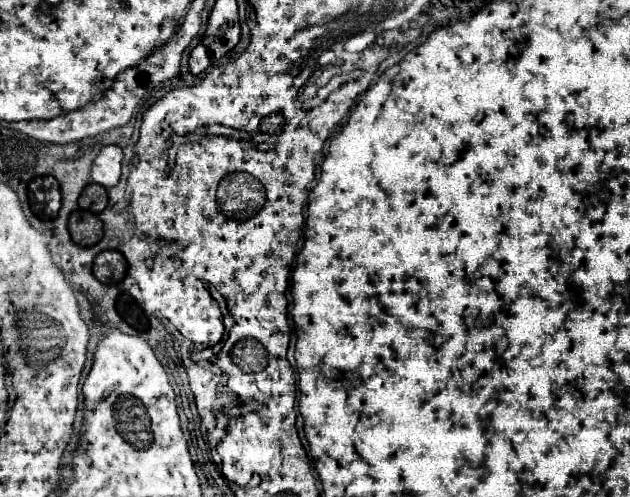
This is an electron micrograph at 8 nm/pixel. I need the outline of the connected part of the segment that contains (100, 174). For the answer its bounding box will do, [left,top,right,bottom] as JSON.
[92,146,122,188]

